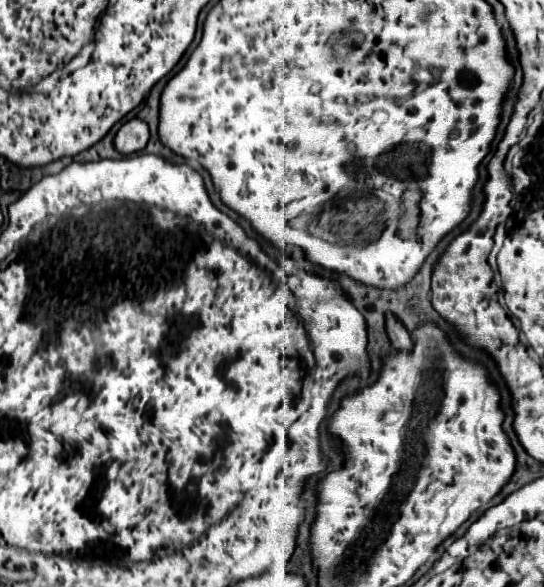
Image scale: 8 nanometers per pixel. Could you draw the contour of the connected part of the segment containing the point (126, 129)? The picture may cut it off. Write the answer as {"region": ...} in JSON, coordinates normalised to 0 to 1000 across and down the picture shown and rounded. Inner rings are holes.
{"region":[[[243,203],[235,210],[228,210],[221,216],[221,223],[210,233],[210,250],[213,257],[239,264],[239,261],[254,261],[268,250],[276,237],[276,213],[261,203]]]}

